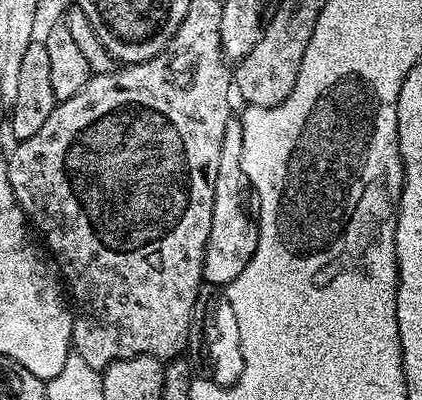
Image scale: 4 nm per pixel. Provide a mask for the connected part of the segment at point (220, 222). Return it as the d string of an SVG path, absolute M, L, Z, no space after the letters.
M233 119L225 123L225 136L221 139L221 160L217 166L217 179L213 183L213 224L209 227L209 239L205 243L203 280L208 286L225 287L245 271L249 259L253 259L259 242L256 222L247 214L243 200L249 197L249 182L243 164L241 151L245 151L243 122Z

